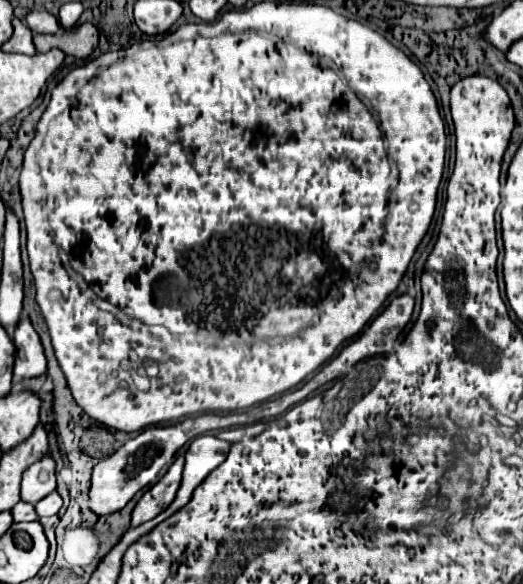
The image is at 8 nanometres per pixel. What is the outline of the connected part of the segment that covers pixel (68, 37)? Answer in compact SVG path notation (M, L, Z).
M85 22L85 24L79 24L77 32L59 32L59 34L35 34L33 38L35 42L35 48L37 52L49 52L51 48L59 48L61 52L69 54L69 56L75 56L75 58L89 58L93 54L93 50L97 48L99 44L99 30L91 24L91 22Z

